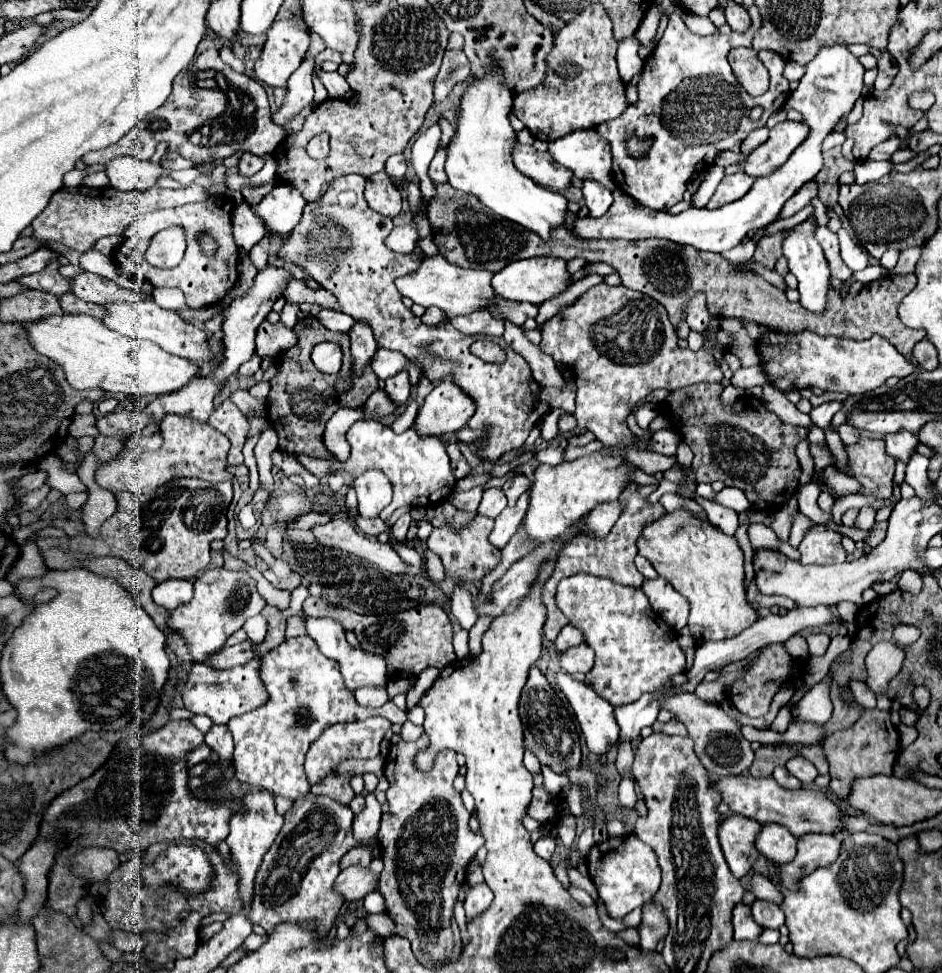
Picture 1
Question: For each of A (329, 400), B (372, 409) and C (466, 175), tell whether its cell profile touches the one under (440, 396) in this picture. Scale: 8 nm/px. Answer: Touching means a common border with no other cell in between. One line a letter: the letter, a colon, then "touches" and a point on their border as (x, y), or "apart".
A: apart
B: apart
C: apart

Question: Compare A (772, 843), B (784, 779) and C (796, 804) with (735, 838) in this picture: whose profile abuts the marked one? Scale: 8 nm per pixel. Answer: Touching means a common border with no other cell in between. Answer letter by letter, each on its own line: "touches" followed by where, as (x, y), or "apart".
A: touches (755, 840)
B: apart
C: touches (747, 817)

